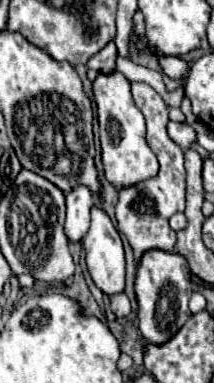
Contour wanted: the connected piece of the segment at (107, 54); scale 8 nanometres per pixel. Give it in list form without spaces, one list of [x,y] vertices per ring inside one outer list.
[[[109,42],[105,48],[101,48],[101,50],[87,62],[87,66],[93,68],[93,70],[97,70],[97,72],[109,74],[109,72],[115,70],[115,60],[117,60],[117,48],[115,48],[113,42]]]

